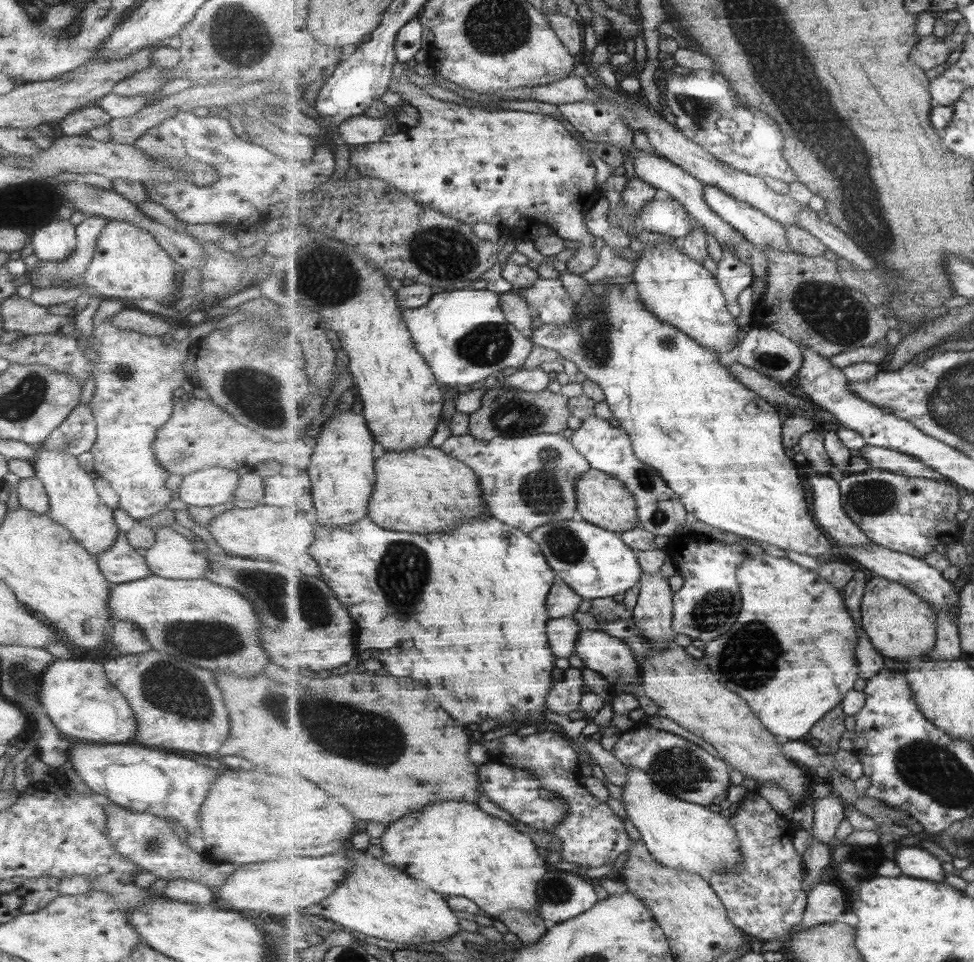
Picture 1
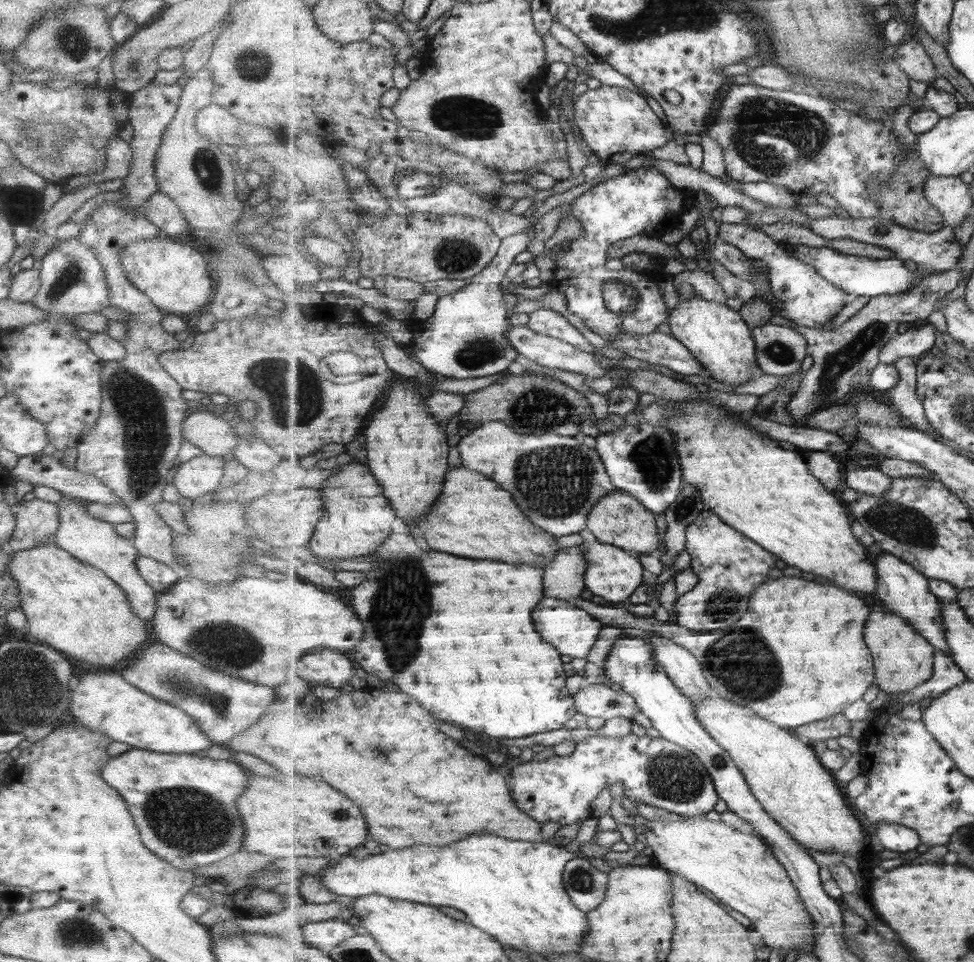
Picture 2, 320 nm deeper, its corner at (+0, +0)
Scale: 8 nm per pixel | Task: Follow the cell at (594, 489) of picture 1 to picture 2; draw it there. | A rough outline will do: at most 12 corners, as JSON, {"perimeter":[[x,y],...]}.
{"perimeter":[[621,489],[588,516],[599,541],[635,557],[658,551],[651,512]]}

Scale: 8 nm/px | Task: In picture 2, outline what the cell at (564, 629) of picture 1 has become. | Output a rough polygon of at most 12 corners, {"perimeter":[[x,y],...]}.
{"perimeter":[[543,596],[533,620],[548,644],[587,660],[605,624]]}

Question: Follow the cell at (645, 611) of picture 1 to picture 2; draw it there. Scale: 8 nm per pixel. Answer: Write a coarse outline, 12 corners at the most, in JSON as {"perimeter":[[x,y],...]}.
{"perimeter":[[651,633],[656,657],[687,698],[716,694],[690,650]]}

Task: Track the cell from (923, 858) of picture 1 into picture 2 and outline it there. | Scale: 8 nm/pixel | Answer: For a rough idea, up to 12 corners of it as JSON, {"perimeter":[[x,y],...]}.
{"perimeter":[[881,821],[874,830],[882,846],[917,850],[920,834],[902,824]]}

